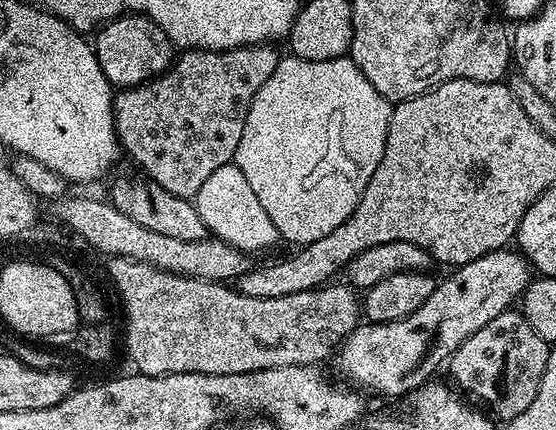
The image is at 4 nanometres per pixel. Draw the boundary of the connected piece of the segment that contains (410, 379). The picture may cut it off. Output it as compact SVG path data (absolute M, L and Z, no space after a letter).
M509 247L498 248L495 252L489 252L484 254L480 258L476 258L472 262L467 264L459 264L453 269L454 272L447 280L439 279L435 283L432 294L428 297L428 302L424 302L424 306L420 306L420 310L416 310L412 314L408 314L408 318L400 318L396 322L384 322L383 324L371 324L369 322L359 323L358 327L352 330L352 334L348 334L346 339L338 345L336 351L332 356L332 363L338 367L338 372L343 376L346 381L349 382L355 389L363 390L367 388L370 392L379 392L382 396L398 396L398 398L405 397L406 393L414 392L420 387L420 385L427 383L431 379L430 376L438 367L445 365L449 361L451 354L459 348L462 343L468 338L472 338L472 334L476 334L476 330L480 330L480 326L488 326L488 322L492 322L492 318L496 318L496 314L504 314L511 311L515 307L516 301L521 297L522 291L528 287L532 279L532 269L530 267L530 261L522 255L521 251L513 250L510 252Z

